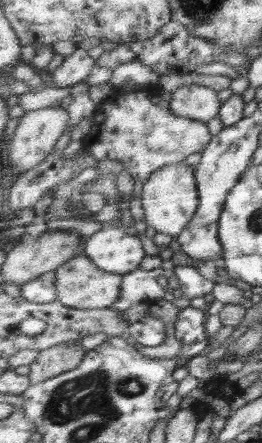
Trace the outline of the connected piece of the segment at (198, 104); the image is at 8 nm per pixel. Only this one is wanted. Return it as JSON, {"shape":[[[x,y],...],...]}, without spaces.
{"shape":[[[191,84],[181,86],[173,92],[172,110],[181,117],[204,122],[219,116],[224,100],[216,89],[206,85]]]}

